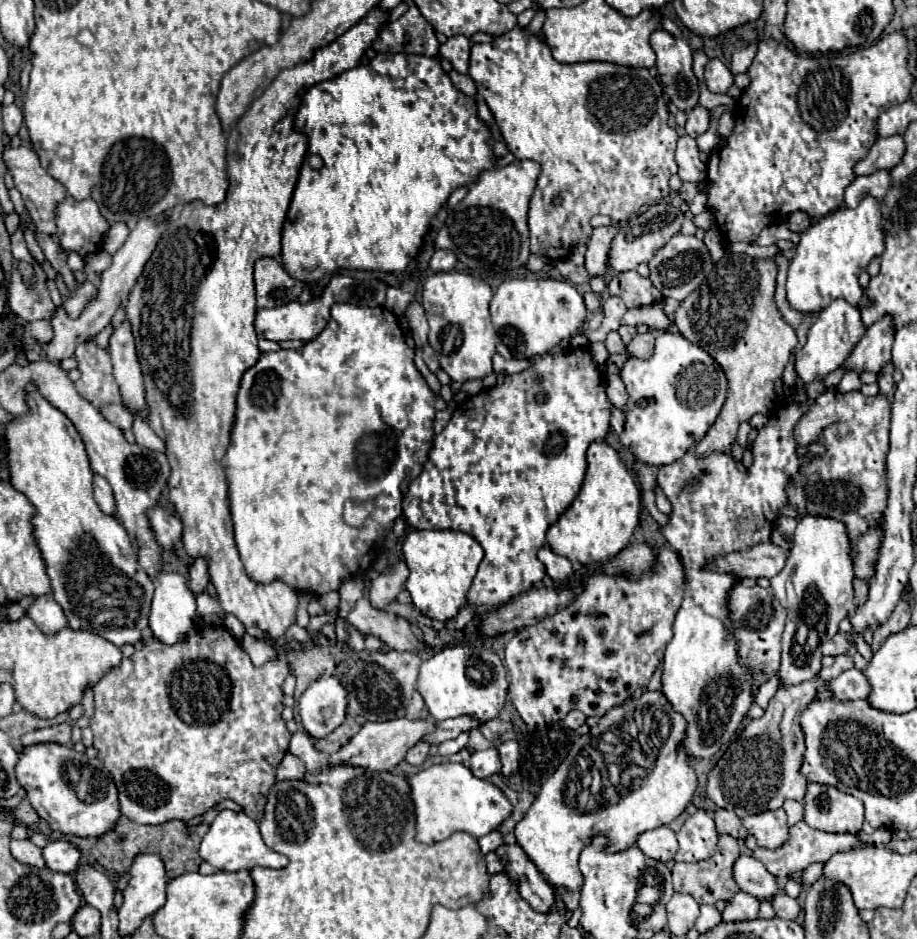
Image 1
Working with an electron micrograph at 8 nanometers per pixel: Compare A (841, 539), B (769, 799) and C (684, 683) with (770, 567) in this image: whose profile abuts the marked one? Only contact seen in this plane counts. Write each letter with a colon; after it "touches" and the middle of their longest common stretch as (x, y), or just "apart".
A: touches (782, 568)
B: apart
C: touches (730, 554)

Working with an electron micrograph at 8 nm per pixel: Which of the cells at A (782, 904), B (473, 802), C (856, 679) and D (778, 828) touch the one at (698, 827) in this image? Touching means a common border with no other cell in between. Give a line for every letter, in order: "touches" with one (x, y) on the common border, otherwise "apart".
A: apart
B: apart
C: apart
D: apart

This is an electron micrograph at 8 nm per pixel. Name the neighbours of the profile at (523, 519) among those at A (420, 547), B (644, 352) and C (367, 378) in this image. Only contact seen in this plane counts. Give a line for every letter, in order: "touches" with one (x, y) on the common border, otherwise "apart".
A: touches (473, 538)
B: apart
C: touches (419, 474)

